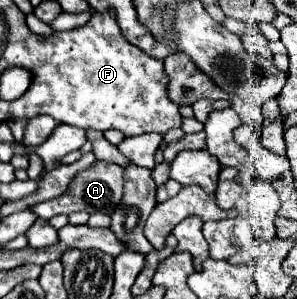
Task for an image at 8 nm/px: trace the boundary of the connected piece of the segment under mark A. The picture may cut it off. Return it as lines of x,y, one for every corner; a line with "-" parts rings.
98,160
88,170
78,172
62,196
52,198
48,202
38,202
36,206
30,206
28,210
32,210
34,214
38,214
38,218
44,218
44,220
50,220
56,214
72,214
72,212
112,214
116,210
116,206
120,204
122,196
124,196
124,168

